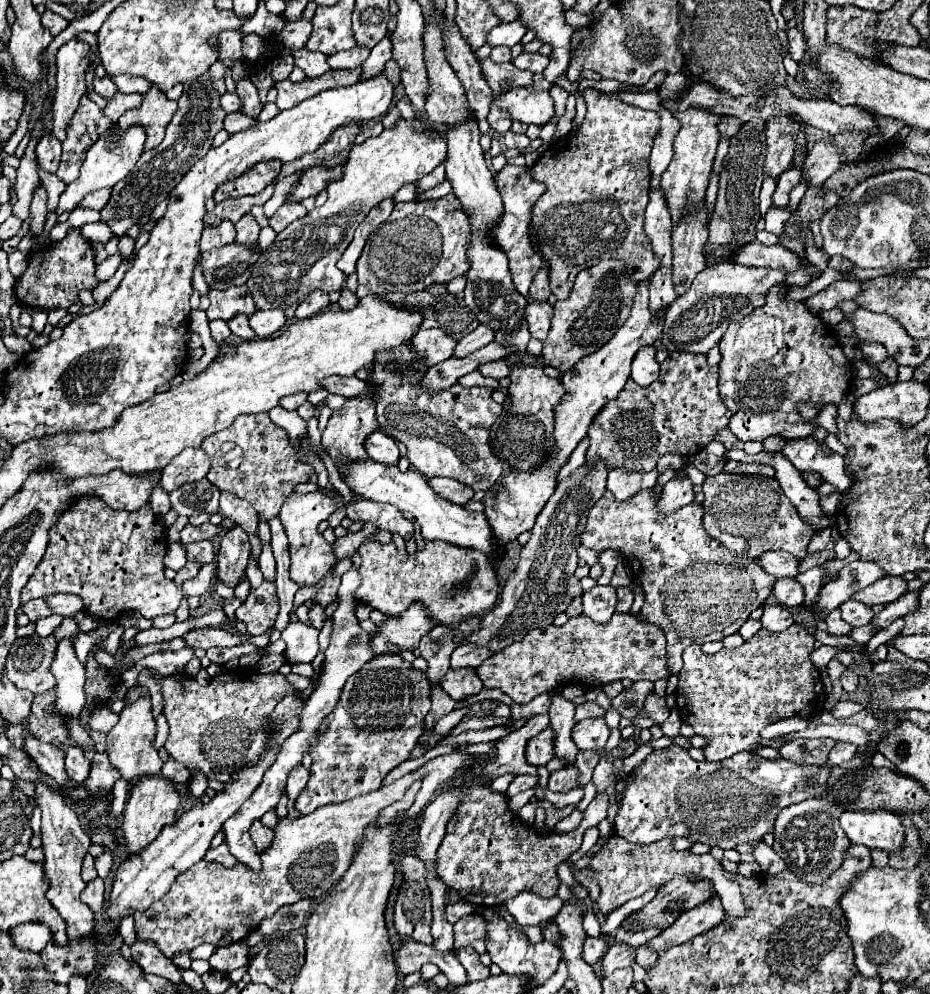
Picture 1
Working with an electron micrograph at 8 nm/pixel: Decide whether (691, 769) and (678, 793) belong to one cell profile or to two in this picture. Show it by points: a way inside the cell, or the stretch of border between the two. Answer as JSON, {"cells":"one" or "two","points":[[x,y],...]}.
{"cells":"one","points":[[681,781]]}

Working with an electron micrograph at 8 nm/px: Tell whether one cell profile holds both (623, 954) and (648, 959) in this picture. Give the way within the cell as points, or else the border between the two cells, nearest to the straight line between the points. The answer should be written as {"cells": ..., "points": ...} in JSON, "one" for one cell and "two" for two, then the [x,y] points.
{"cells":"two","points":[[636,949],[636,963],[638,963],[640,967],[643,967],[645,970],[647,970]]}

